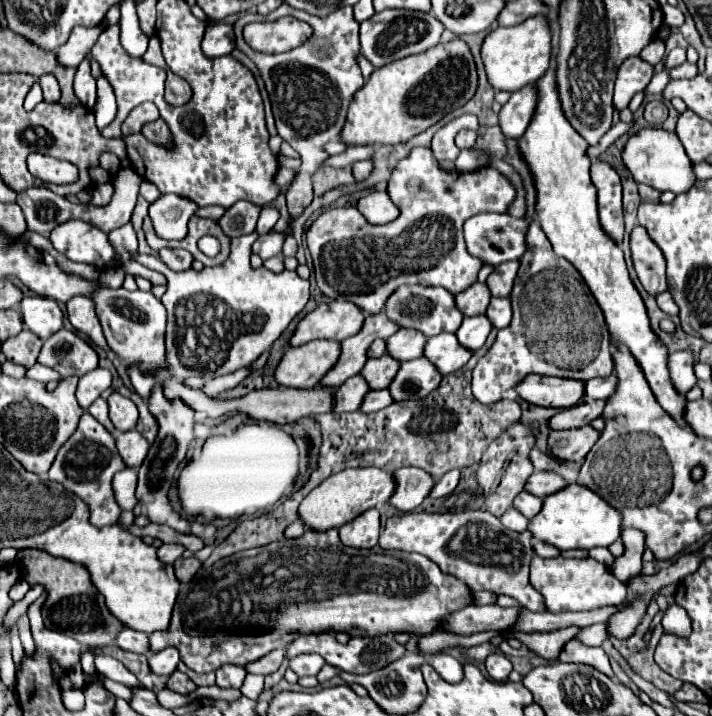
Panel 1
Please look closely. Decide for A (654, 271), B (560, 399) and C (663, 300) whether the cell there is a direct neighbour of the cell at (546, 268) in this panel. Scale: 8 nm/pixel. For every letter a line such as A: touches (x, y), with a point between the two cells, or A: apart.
A: apart
B: touches (548, 375)
C: apart

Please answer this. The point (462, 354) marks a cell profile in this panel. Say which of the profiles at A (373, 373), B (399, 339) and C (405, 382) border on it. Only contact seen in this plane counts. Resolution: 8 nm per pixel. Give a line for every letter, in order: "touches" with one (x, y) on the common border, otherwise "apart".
A: apart
B: touches (423, 346)
C: touches (433, 364)

